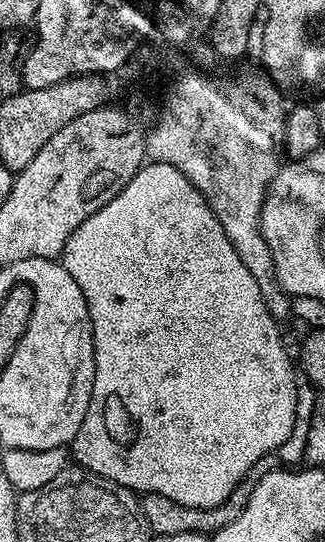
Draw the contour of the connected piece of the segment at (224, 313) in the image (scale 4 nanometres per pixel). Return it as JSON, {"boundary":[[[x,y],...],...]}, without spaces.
{"boundary":[[[150,161],[142,166],[139,172],[135,172],[135,176],[131,176],[131,184],[127,184],[127,188],[123,188],[123,192],[119,192],[119,196],[115,196],[115,200],[111,200],[111,204],[103,204],[103,208],[99,208],[99,212],[95,212],[95,216],[87,216],[87,220],[83,220],[83,224],[79,224],[79,228],[75,228],[75,232],[71,232],[59,261],[67,268],[67,272],[71,272],[75,284],[79,284],[79,288],[83,292],[83,300],[87,300],[87,308],[93,325],[93,343],[95,344],[95,384],[91,392],[91,404],[87,408],[87,416],[83,416],[83,424],[79,428],[75,440],[71,443],[72,461],[83,469],[95,472],[107,480],[115,480],[119,484],[123,484],[141,496],[158,494],[167,496],[167,500],[175,500],[175,504],[183,504],[187,508],[203,508],[204,510],[223,504],[223,500],[227,500],[227,496],[231,496],[231,492],[235,492],[238,484],[248,476],[251,468],[255,468],[255,464],[259,464],[259,460],[263,460],[263,456],[277,454],[280,446],[291,436],[292,425],[295,424],[299,374],[295,369],[294,359],[293,362],[289,359],[289,350],[285,347],[284,340],[281,339],[281,330],[277,327],[280,326],[278,319],[273,318],[271,312],[267,312],[267,304],[263,304],[263,292],[259,288],[259,284],[255,284],[255,276],[251,276],[247,264],[243,264],[243,260],[239,260],[239,252],[235,252],[231,240],[227,240],[227,232],[223,232],[223,224],[219,224],[215,212],[211,212],[211,208],[205,197],[199,192],[199,188],[195,188],[195,184],[187,176],[183,176],[183,172],[179,172],[179,168],[171,168],[171,164]]]}

